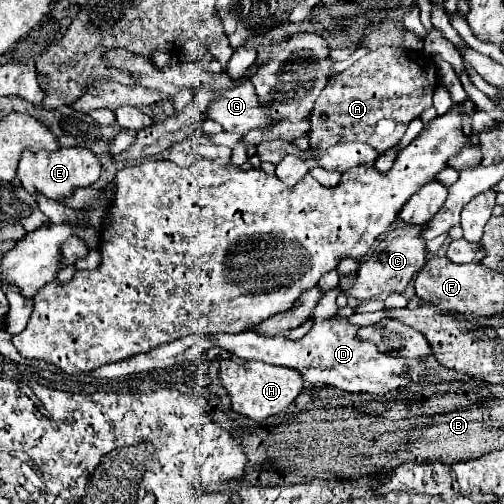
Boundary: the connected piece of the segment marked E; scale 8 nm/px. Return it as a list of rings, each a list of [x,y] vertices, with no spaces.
[[[84,147],[40,151],[36,155],[26,151],[20,159],[20,165],[18,165],[18,177],[20,177],[22,187],[34,197],[44,195],[54,201],[62,201],[62,199],[70,197],[76,187],[90,187],[100,177],[100,171],[102,171],[100,159]]]

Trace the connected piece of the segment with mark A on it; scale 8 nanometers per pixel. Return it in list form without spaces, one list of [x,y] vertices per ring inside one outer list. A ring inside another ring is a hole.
[[[380,47],[364,57],[364,61],[352,65],[344,73],[328,79],[326,87],[322,89],[314,111],[312,111],[312,131],[310,131],[310,147],[316,151],[326,151],[328,147],[340,141],[364,141],[372,145],[378,153],[392,149],[408,129],[408,123],[424,109],[432,105],[432,95],[438,85],[436,65],[434,61],[424,55],[422,51],[406,51],[396,47]]]

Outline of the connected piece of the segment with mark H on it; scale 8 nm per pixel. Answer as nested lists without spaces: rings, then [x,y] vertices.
[[[220,359],[220,381],[226,393],[230,395],[230,409],[244,417],[250,417],[256,423],[282,413],[302,391],[302,375],[288,367],[274,367],[262,361],[242,361]]]

